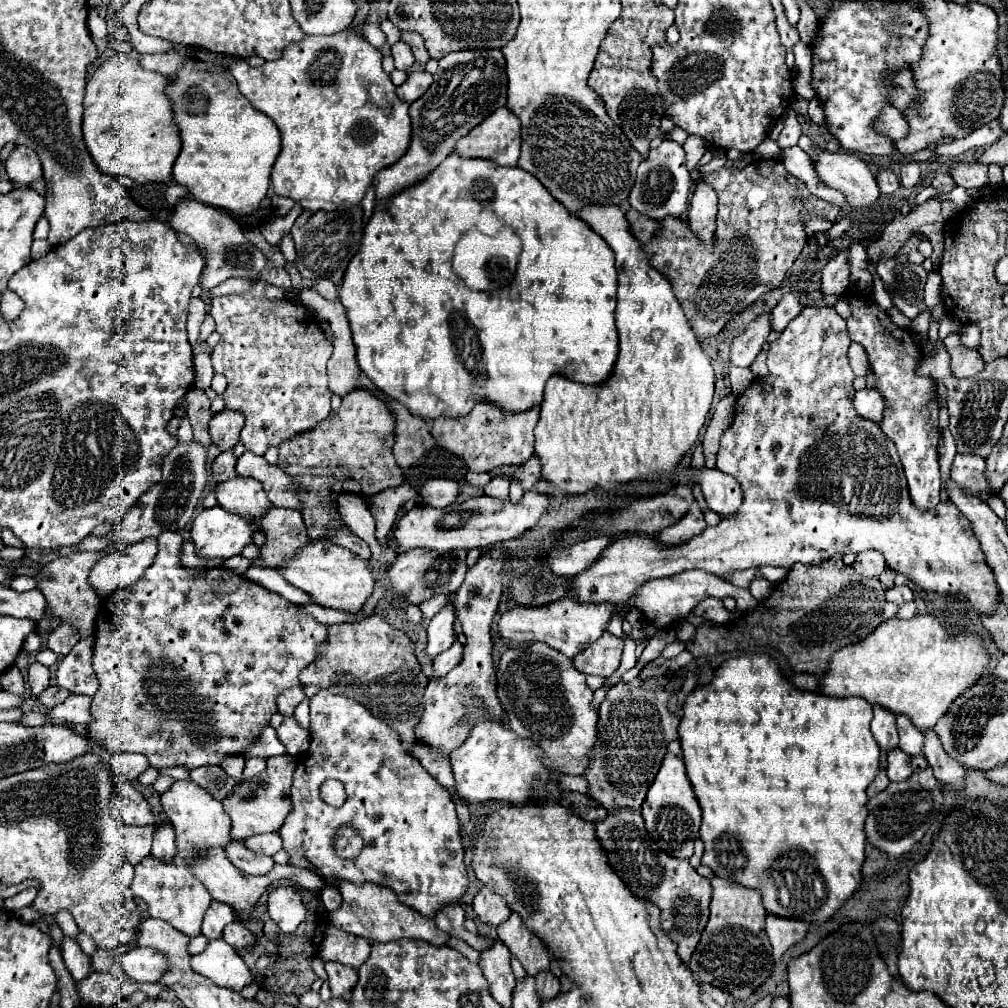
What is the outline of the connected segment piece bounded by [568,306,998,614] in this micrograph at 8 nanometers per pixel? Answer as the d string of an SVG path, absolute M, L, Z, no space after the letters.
M804 306L804 310L786 326L786 330L780 334L780 338L776 342L772 342L768 346L768 368L770 374L766 378L758 378L742 396L736 398L736 412L734 412L734 422L732 426L726 430L726 434L720 440L720 452L716 458L716 468L734 476L744 492L744 500L738 508L736 514L720 520L720 524L716 526L708 526L704 530L704 534L698 534L696 538L692 538L692 542L686 542L684 546L660 546L660 542L656 542L654 536L648 534L630 534L626 538L618 538L612 544L608 544L604 548L604 554L600 554L600 558L594 562L594 566L588 566L588 570L568 578L570 584L570 596L580 600L580 602L612 602L612 604L622 604L622 602L630 602L636 596L636 590L640 586L644 586L644 582L656 580L656 578L666 578L672 574L680 574L684 570L706 570L712 572L716 576L726 576L732 572L740 572L740 570L748 570L748 568L756 568L756 566L782 566L786 570L790 570L792 564L802 562L802 564L818 564L822 560L828 560L832 554L848 554L848 552L862 552L862 550L880 550L886 558L886 564L890 568L894 568L896 572L904 572L908 574L908 578L912 582L916 582L918 586L922 586L924 590L934 590L938 594L950 594L950 592L962 592L972 606L976 608L976 612L992 612L994 604L998 602L998 586L994 580L994 574L990 570L990 566L984 560L984 554L980 550L980 544L972 532L970 524L958 524L958 520L964 520L964 516L958 512L958 508L952 502L940 502L936 508L932 510L920 510L916 506L912 506L910 494L908 494L908 486L906 486L906 478L904 478L904 470L896 452L896 446L892 440L888 440L880 426L874 422L866 422L864 418L860 418L852 406L852 398L854 398L854 374L848 366L848 346L850 346L850 336L846 330L846 320L834 310L834 308L814 308L814 306Z

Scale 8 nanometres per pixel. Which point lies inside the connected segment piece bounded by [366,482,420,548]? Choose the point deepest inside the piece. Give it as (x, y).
(384, 507)

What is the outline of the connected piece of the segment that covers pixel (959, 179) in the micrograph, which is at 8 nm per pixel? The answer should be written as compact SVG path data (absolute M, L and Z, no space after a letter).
M954 164L950 170L954 182L964 188L984 188L988 184L988 166L984 164Z

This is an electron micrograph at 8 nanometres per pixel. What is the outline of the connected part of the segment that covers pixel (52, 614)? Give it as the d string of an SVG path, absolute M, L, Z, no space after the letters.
M74 550L70 554L64 554L64 556L48 562L40 570L38 590L46 598L48 614L44 614L44 618L38 622L38 626L36 626L38 632L52 632L56 626L62 626L62 624L70 624L76 630L76 634L80 634L80 640L88 638L94 632L92 628L94 628L96 614L100 610L100 600L98 600L94 586L88 582L88 574L100 558L102 558L100 550L94 550L94 552Z

